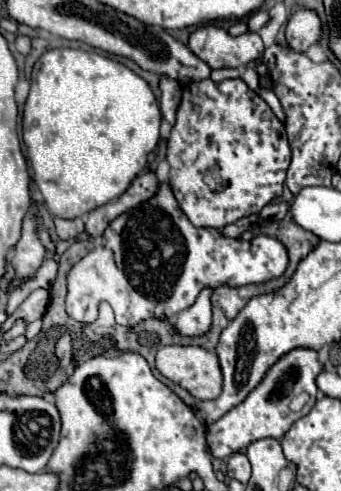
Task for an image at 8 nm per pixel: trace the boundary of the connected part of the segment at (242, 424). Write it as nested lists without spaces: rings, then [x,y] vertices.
[[[296,348],[278,358],[272,368],[264,374],[262,382],[246,396],[246,400],[238,406],[234,406],[230,412],[226,412],[220,420],[208,426],[206,430],[206,442],[208,450],[214,458],[228,458],[230,454],[236,454],[244,450],[250,442],[260,438],[282,438],[290,426],[306,416],[312,406],[316,404],[318,386],[316,376],[324,370],[318,350],[308,348]]]

